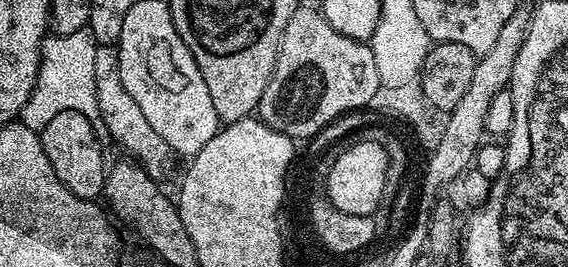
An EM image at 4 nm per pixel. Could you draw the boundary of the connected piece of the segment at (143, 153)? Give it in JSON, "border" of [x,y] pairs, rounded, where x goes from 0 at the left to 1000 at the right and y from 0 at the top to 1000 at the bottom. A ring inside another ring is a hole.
{"border":[[[173,169],[165,273],[171,296],[171,367],[174,438],[180,446],[180,483],[227,573],[241,596],[275,685],[285,685],[294,659],[294,614],[306,596],[308,573],[289,532],[280,502],[269,494],[252,416],[224,348],[210,266],[210,184],[204,169]]]}

